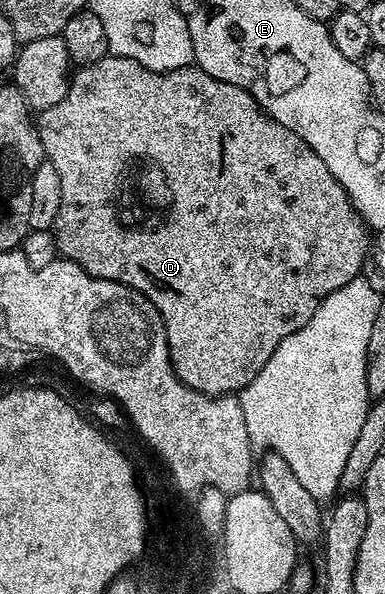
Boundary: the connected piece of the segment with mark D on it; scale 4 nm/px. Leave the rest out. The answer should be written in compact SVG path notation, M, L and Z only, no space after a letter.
M104 54L98 60L84 63L80 68L83 69L76 76L74 73L70 77L65 98L61 98L61 102L57 102L53 106L42 109L37 116L37 127L46 163L51 164L53 170L57 170L57 178L61 178L61 202L59 203L59 209L55 215L53 225L54 244L58 255L64 260L71 260L77 266L81 266L91 276L112 280L137 290L146 300L153 304L157 314L161 316L161 322L165 328L165 338L167 339L171 365L177 374L177 378L185 386L189 386L198 392L204 392L207 396L238 394L242 392L245 386L249 386L249 382L253 382L253 378L257 378L261 366L265 366L265 362L269 362L273 350L277 350L277 346L281 346L281 342L285 337L297 330L301 330L301 326L305 326L305 322L309 322L309 318L313 318L317 306L321 306L321 302L325 298L329 298L329 294L333 294L333 290L341 290L341 286L345 286L345 282L353 282L353 278L364 271L363 264L365 268L369 260L369 236L367 240L369 229L357 214L355 207L352 206L351 199L347 197L347 191L341 186L341 182L337 182L337 178L333 178L333 174L329 174L329 166L325 166L325 162L321 162L321 158L317 158L315 151L300 136L293 134L293 130L281 126L281 122L274 120L259 105L259 101L248 94L245 88L233 86L229 82L221 82L217 78L213 78L213 74L205 74L205 70L201 70L198 66L158 72L157 70L149 70L145 66L141 66L141 62L133 62L133 58L112 56L110 54Z

